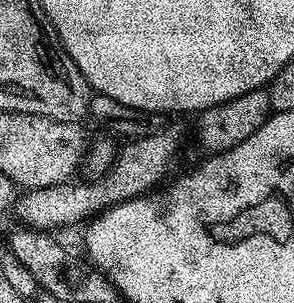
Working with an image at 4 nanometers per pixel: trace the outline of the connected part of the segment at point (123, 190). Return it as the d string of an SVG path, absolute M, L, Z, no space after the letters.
M167 124L155 136L124 141L124 146L120 145L115 157L111 159L110 170L91 180L95 182L68 180L44 190L26 191L17 202L19 218L23 221L20 223L33 230L59 232L55 230L61 229L62 226L75 226L78 222L86 223L108 210L110 206L141 198L144 194L154 191L158 187L155 185L166 176L167 169L175 158L175 152L179 148L179 137L182 134L181 127Z

